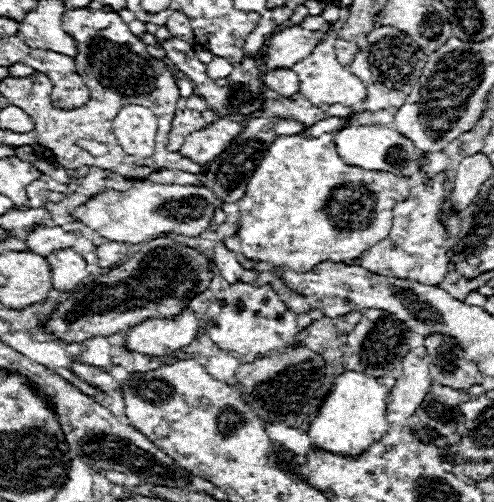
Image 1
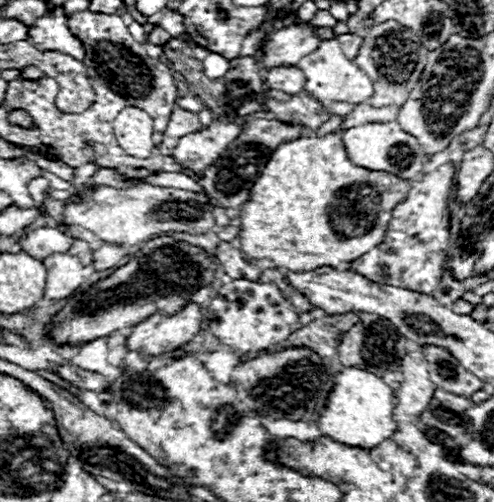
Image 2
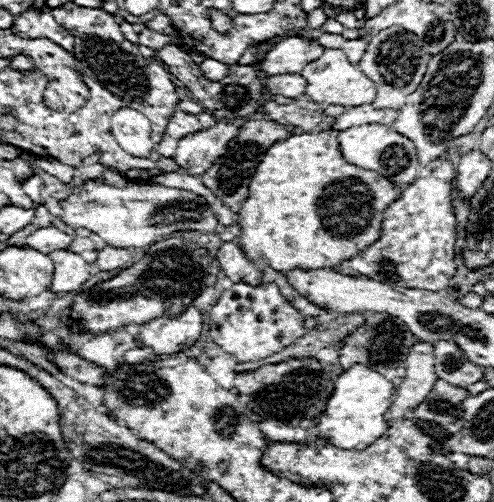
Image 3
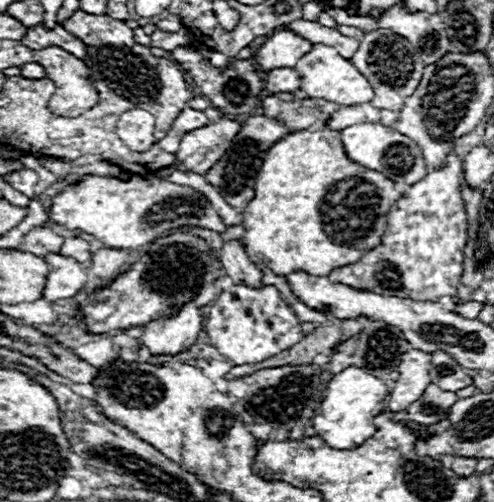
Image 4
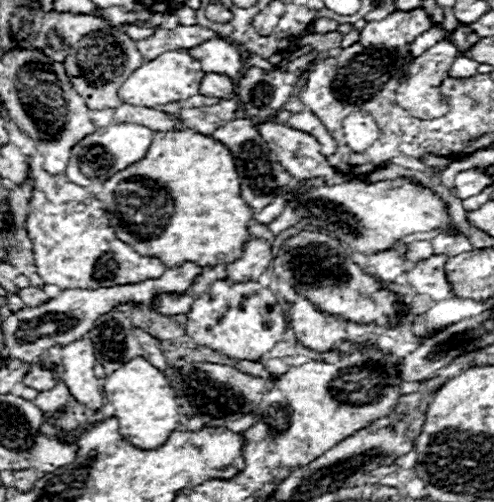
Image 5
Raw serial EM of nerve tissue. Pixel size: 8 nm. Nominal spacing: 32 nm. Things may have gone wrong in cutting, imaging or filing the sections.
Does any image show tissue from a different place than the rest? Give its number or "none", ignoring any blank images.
none

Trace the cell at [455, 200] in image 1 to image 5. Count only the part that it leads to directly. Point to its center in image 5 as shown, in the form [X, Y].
[11, 165]

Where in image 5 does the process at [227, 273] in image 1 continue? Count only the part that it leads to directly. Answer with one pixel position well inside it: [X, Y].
[257, 258]

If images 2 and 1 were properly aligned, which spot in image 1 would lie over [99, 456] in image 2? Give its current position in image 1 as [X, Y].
[106, 450]

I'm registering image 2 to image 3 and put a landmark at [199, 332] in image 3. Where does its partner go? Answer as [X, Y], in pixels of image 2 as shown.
[199, 326]

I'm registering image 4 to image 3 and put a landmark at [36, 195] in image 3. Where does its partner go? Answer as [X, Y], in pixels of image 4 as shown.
[31, 192]

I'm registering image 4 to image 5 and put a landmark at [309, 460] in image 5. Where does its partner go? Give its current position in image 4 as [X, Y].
[181, 464]

